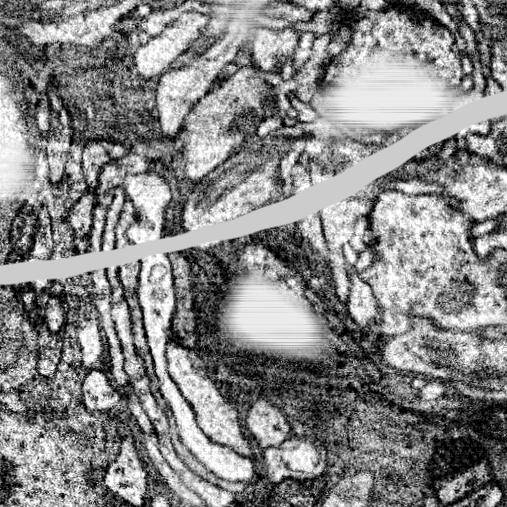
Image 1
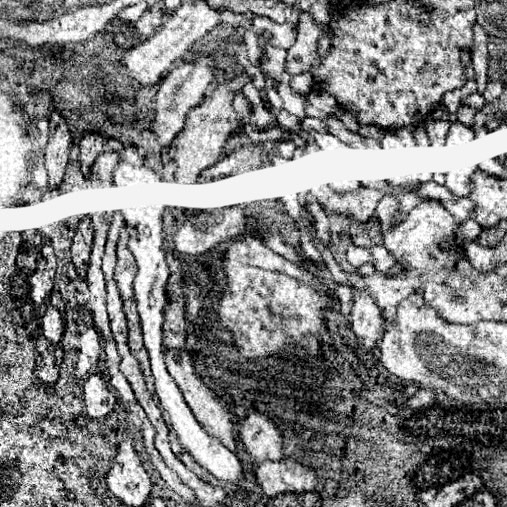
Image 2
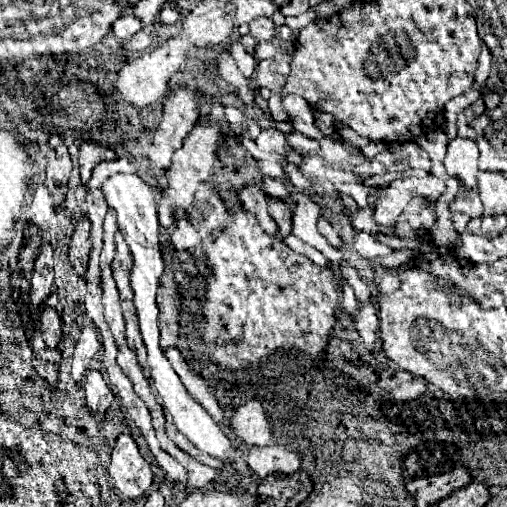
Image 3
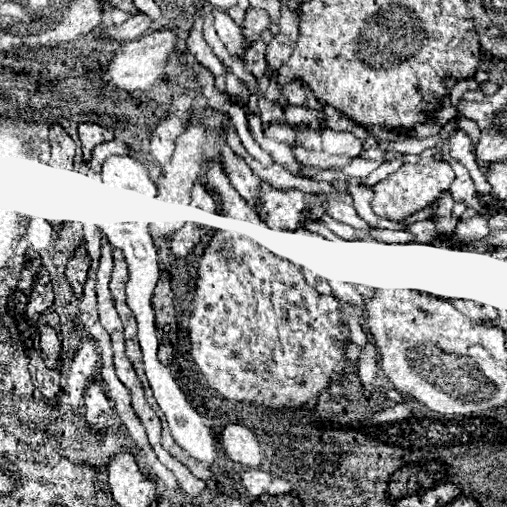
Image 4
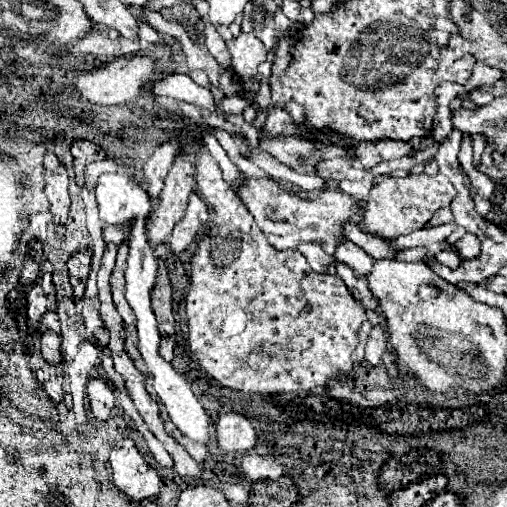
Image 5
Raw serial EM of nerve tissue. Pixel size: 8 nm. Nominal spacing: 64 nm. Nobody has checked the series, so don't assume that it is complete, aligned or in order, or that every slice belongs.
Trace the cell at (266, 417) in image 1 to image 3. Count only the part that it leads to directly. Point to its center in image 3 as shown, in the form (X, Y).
(250, 423)

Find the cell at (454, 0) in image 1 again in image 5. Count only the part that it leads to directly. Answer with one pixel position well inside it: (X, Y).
(369, 71)

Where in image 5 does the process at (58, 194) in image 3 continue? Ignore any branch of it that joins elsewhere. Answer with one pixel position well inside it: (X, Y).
(57, 187)

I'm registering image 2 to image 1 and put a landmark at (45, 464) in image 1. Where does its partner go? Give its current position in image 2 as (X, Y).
(45, 467)

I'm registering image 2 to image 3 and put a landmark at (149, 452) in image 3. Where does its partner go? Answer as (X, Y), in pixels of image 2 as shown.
(151, 463)

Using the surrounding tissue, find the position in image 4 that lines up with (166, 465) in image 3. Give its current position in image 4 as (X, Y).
(164, 478)

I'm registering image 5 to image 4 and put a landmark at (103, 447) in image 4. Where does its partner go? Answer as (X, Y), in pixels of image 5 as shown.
(105, 433)

